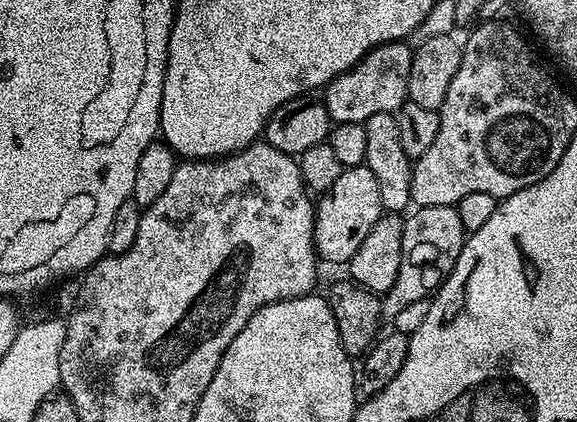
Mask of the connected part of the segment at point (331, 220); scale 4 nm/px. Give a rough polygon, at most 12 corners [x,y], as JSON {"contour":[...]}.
{"contour":[[366,165],[319,195],[312,242],[347,264],[385,213]]}

